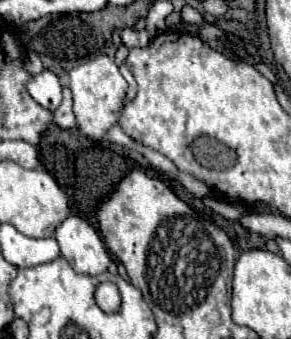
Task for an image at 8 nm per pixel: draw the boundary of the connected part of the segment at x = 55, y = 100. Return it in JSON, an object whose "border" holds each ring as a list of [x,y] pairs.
{"border":[[[44,70],[36,76],[32,76],[28,82],[26,82],[26,88],[30,92],[30,96],[46,110],[54,112],[58,106],[60,106],[60,100],[62,100],[62,88],[60,88],[60,80],[54,72],[50,70]]]}

